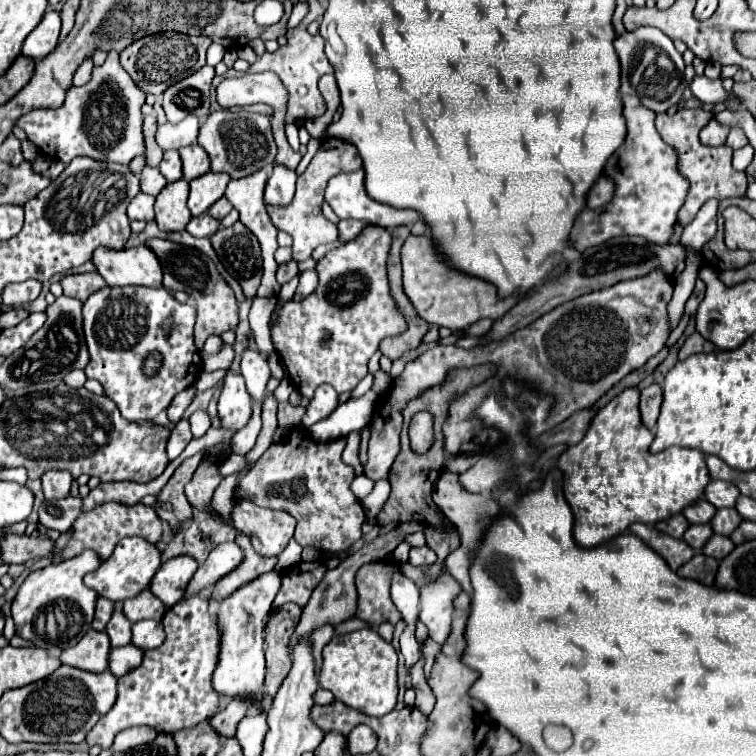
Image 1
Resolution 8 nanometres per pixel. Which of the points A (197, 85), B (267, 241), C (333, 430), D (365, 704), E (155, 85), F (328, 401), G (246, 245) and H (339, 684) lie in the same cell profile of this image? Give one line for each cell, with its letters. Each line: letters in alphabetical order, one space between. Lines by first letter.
A
B
C
D H
E
F
G

